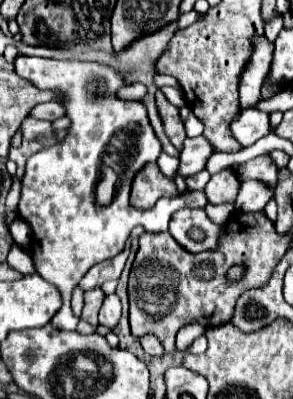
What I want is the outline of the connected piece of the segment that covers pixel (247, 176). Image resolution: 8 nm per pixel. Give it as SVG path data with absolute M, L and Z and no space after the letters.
M262 154L254 160L248 160L244 164L238 166L236 176L244 182L244 180L258 180L264 182L266 186L274 186L276 184L276 166L274 162L268 158L268 154Z

